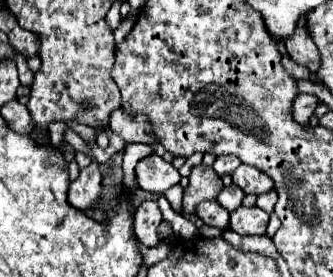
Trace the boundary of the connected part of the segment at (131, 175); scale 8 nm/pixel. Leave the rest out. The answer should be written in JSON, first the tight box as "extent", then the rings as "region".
{"extent":[123,144,155,184],"region":[[[127,144],[125,146],[125,158],[123,158],[123,172],[125,172],[125,180],[127,184],[133,184],[135,182],[135,164],[145,158],[145,156],[151,156],[155,154],[151,146],[147,144]]]}

